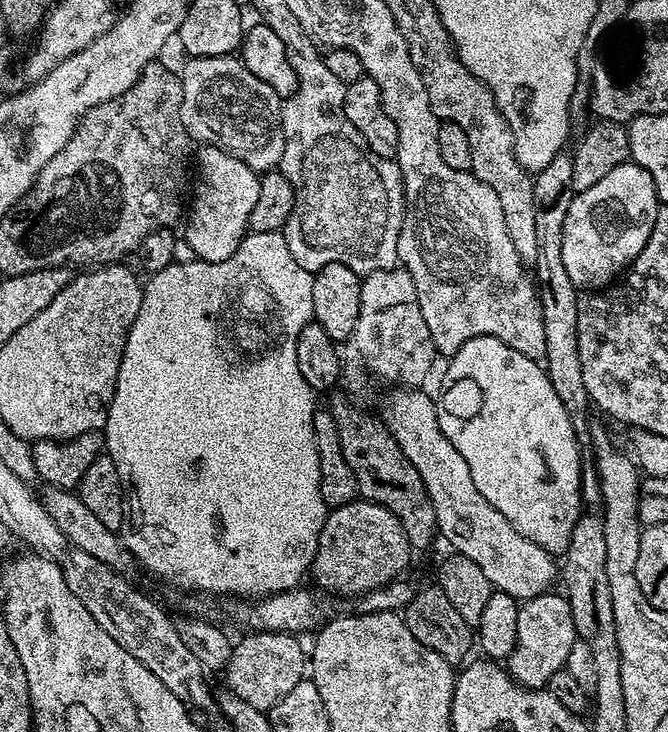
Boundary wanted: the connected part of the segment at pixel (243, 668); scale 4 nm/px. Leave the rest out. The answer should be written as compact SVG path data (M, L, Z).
M257 632L247 633L235 641L229 662L227 691L238 694L238 698L250 702L257 710L268 713L300 680L306 676L306 648L299 644L297 637L290 632Z

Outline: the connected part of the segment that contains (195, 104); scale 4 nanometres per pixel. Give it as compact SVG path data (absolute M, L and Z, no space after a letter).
M194 56L187 61L184 72L179 73L182 82L182 122L193 141L204 140L205 145L215 146L234 154L246 166L258 174L273 171L279 165L284 149L282 130L282 98L246 70L243 60L230 56Z

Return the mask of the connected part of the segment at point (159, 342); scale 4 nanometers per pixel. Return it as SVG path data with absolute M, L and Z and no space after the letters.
M250 232L238 250L222 262L206 262L195 258L174 262L166 270L153 272L144 284L142 306L138 318L130 326L114 398L102 429L106 454L118 466L120 481L126 489L126 531L122 539L132 551L141 569L153 572L160 580L172 580L188 592L213 592L216 596L263 598L276 592L301 587L303 576L309 575L318 550L318 538L330 511L322 502L318 446L314 442L314 414L318 411L317 393L298 370L298 334L313 321L314 274L300 264L290 252L284 234Z

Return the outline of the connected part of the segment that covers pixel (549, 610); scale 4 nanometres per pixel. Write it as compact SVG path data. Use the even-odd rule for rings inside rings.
M549 590L523 601L518 610L518 642L506 661L508 674L523 688L547 689L552 675L567 665L570 650L577 642L567 595Z

